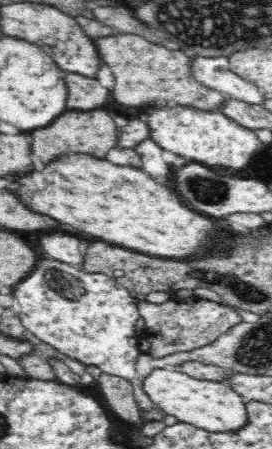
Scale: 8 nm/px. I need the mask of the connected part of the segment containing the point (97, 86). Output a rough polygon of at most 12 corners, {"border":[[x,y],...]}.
{"border":[[67,73],[69,109],[89,111],[107,103],[97,79]]}

